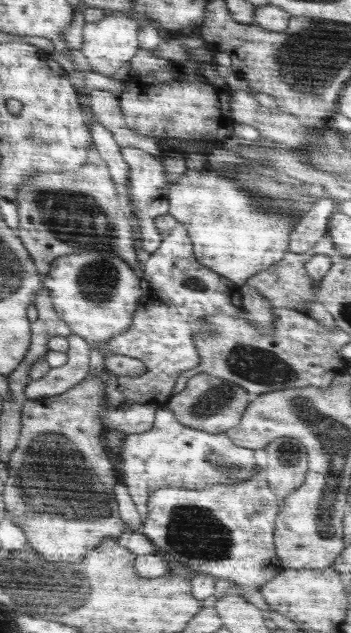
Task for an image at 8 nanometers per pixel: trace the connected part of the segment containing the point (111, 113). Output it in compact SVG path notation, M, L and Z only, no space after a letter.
M99 89L89 90L89 96L95 120L111 131L121 148L135 147L147 151L154 157L159 157L160 161L165 160L168 152L170 152L165 144L154 142L151 138L131 131L127 127L117 96Z

